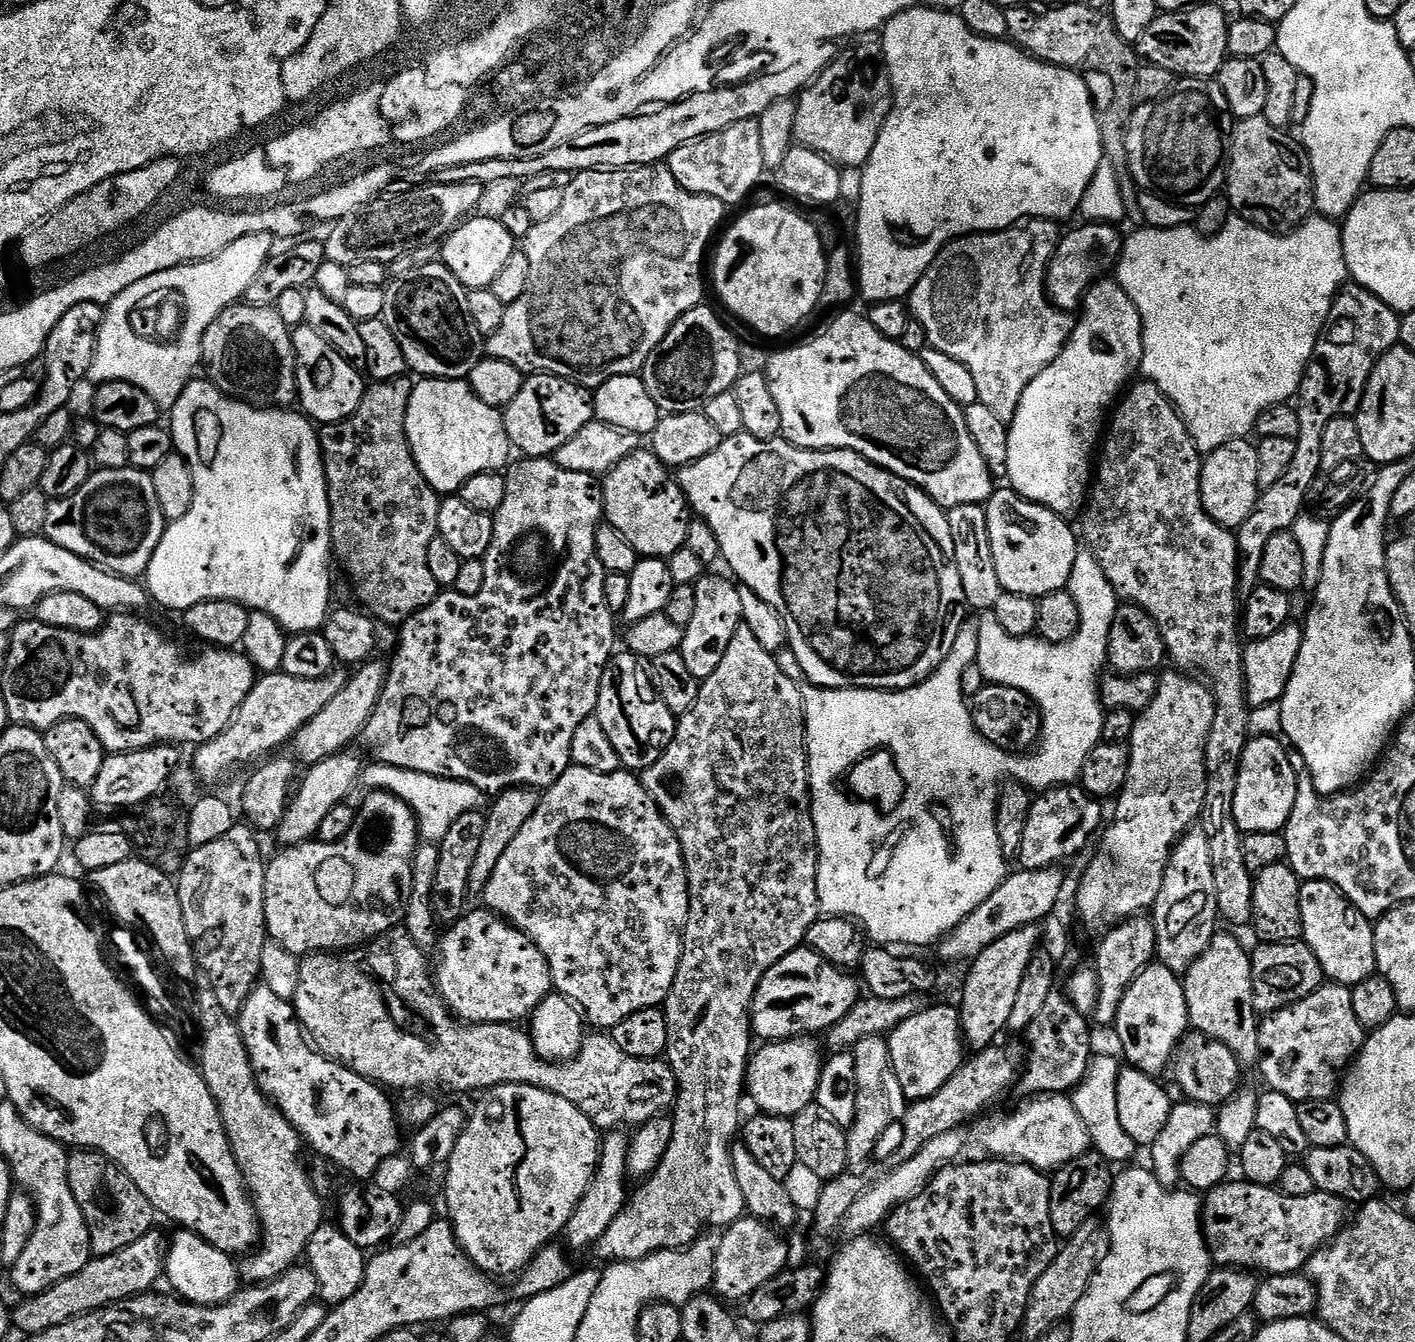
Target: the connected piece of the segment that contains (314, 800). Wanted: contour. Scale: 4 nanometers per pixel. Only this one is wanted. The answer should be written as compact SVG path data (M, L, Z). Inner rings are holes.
M351 751L339 752L336 756L326 758L322 762L311 765L308 773L303 773L302 788L298 797L289 799L288 809L282 818L278 829L281 845L295 846L311 841L317 835L319 827L326 816L339 804L349 799L352 788L357 787L357 780L362 769L362 761L356 756L351 756Z

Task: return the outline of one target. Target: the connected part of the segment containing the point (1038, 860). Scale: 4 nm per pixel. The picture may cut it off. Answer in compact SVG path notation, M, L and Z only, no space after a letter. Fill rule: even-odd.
M1057 786L1041 791L1032 801L1028 828L1024 832L1024 841L1020 847L1018 864L1023 871L1042 870L1063 865L1063 860L1072 860L1101 831L1104 820L1104 808L1099 799L1088 795L1080 786Z

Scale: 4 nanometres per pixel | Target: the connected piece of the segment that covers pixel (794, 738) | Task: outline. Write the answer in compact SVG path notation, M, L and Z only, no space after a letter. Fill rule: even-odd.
M741 626L734 638L730 638L730 646L726 646L726 658L722 658L722 663L718 666L718 670L714 670L714 674L710 674L710 678L702 681L700 686L700 693L698 694L698 702L694 702L694 706L688 711L685 716L679 717L676 725L676 733L670 742L670 746L662 754L662 758L658 758L658 762L654 762L654 766L643 769L642 783L644 788L652 796L652 801L658 805L660 811L663 812L664 817L668 819L668 823L672 825L672 829L676 831L676 837L680 839L680 845L684 851L684 864L688 867L688 893L690 894L690 910L688 911L688 925L684 928L684 949L680 955L680 965L678 966L678 974L674 978L674 986L670 990L668 999L664 1001L662 1007L666 1014L666 1022L668 1023L668 1051L666 1059L672 1072L676 1075L676 1102L674 1105L674 1113L672 1116L673 1130L672 1137L670 1138L670 1146L666 1146L666 1154L662 1154L662 1162L658 1162L658 1166L653 1170L651 1176L643 1181L644 1184L636 1193L627 1197L626 1203L622 1211L618 1214L618 1218L614 1218L614 1222L610 1222L610 1230L606 1230L606 1234L602 1238L598 1238L598 1242L594 1245L594 1253L603 1262L623 1262L625 1260L641 1260L647 1256L653 1256L655 1252L674 1252L677 1250L687 1249L689 1246L696 1243L701 1239L703 1228L708 1228L713 1224L717 1230L723 1229L725 1226L732 1224L735 1220L740 1219L745 1215L746 1209L744 1207L744 1199L742 1198L742 1190L738 1187L736 1175L732 1169L732 1149L734 1141L737 1139L738 1133L742 1128L742 1115L740 1116L740 1099L745 1099L746 1096L746 1081L748 1079L748 1062L754 1051L754 1033L752 1031L752 1003L754 1002L754 994L758 990L758 986L762 982L762 978L766 974L766 970L770 970L782 958L786 958L786 954L790 954L796 948L804 944L804 936L810 930L810 926L814 926L816 920L821 919L822 913L820 911L820 899L818 898L818 866L820 865L820 847L816 841L816 823L812 817L812 787L810 786L810 774L808 773L808 731L804 725L804 699L800 693L800 685L793 682L787 674L782 670L779 659L773 653L766 650L766 646L762 646L762 642L758 642L758 638L754 638L754 630ZM700 1119L700 1126L695 1129L687 1128L687 1124L691 1120Z

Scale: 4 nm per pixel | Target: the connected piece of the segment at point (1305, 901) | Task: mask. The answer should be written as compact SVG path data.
M1325 880L1303 881L1300 886L1300 909L1304 931L1303 943L1307 944L1314 958L1318 958L1320 969L1331 983L1351 986L1374 975L1376 972L1376 955L1374 954L1376 930L1373 921L1361 914L1333 884Z

